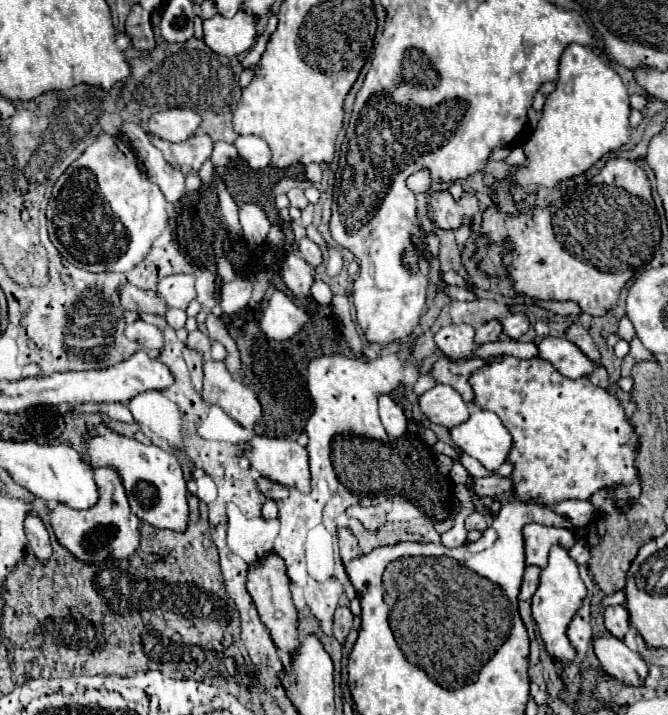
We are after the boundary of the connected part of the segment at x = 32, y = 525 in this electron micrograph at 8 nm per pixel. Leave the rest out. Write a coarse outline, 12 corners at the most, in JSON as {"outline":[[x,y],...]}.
{"outline":[[40,517],[24,521],[28,547],[40,563],[52,555],[50,537]]}

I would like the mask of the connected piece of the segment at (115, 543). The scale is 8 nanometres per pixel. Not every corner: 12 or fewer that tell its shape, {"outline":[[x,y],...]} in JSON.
{"outline":[[112,469],[98,503],[54,505],[50,525],[78,561],[132,559],[142,521]]}

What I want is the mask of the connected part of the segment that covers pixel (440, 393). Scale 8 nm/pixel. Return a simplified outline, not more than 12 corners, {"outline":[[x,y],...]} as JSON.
{"outline":[[448,385],[418,397],[430,423],[448,429],[468,419],[468,405]]}

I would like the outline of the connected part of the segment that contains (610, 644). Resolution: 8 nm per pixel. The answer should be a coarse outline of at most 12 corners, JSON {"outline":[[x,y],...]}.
{"outline":[[608,635],[592,639],[604,671],[642,685],[644,659],[624,641]]}

